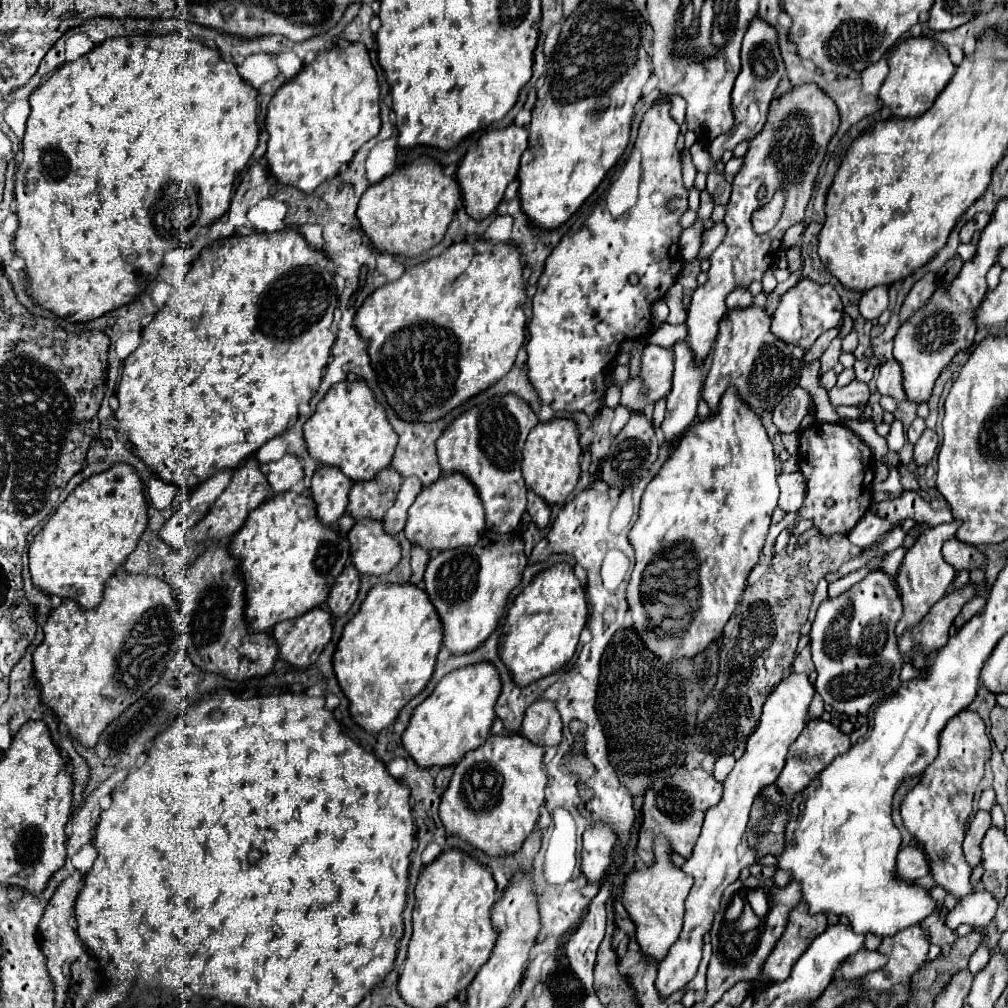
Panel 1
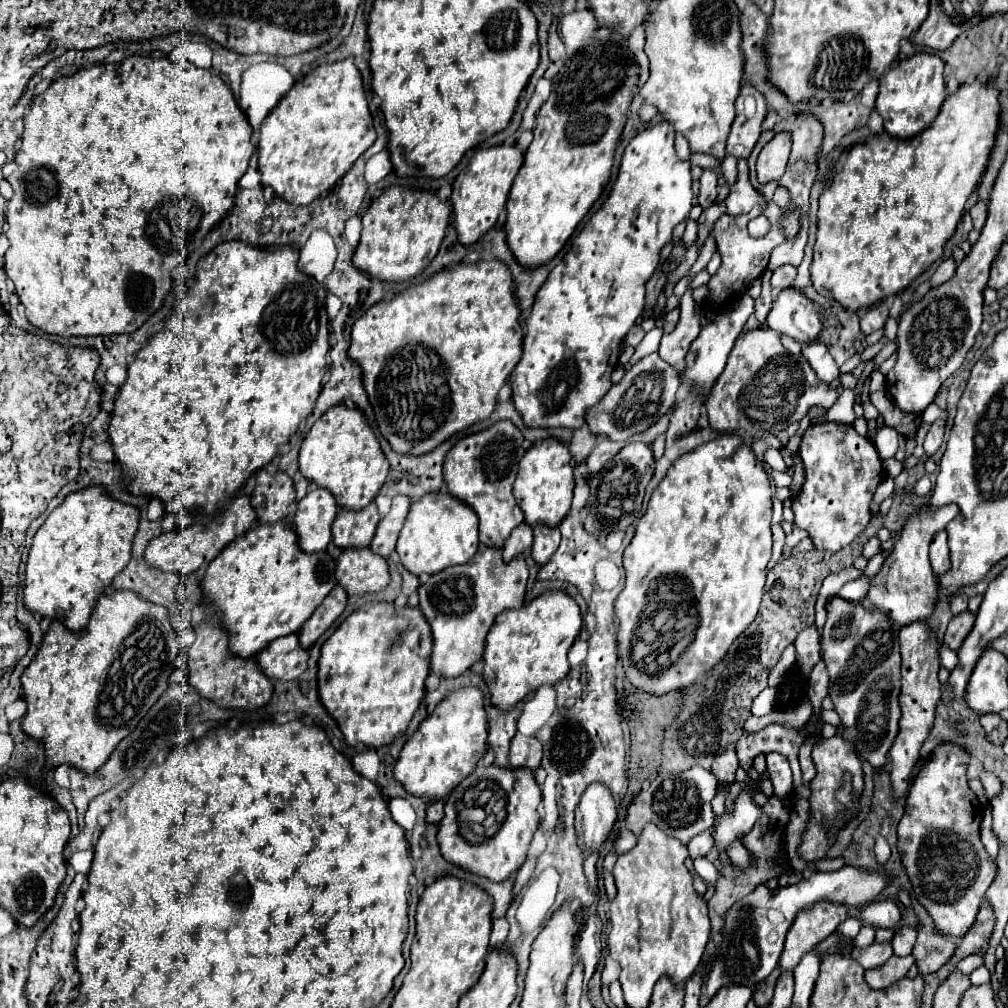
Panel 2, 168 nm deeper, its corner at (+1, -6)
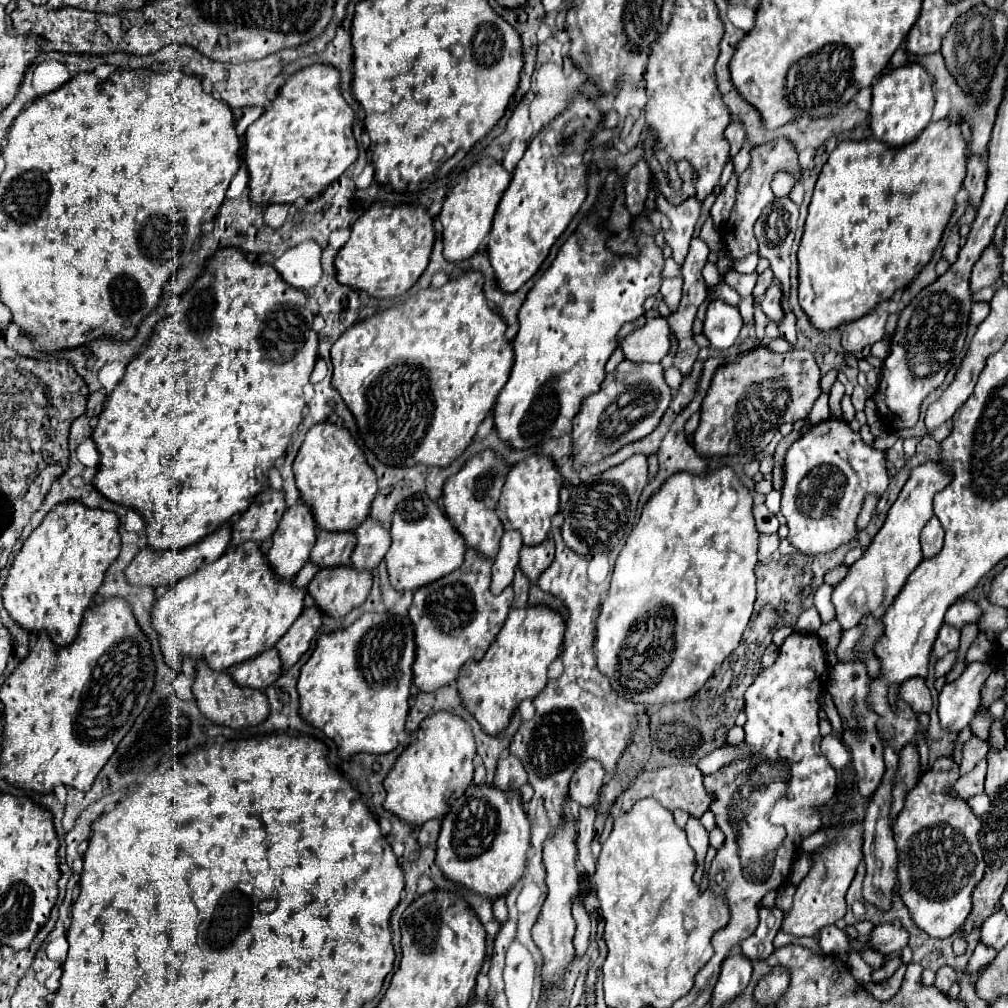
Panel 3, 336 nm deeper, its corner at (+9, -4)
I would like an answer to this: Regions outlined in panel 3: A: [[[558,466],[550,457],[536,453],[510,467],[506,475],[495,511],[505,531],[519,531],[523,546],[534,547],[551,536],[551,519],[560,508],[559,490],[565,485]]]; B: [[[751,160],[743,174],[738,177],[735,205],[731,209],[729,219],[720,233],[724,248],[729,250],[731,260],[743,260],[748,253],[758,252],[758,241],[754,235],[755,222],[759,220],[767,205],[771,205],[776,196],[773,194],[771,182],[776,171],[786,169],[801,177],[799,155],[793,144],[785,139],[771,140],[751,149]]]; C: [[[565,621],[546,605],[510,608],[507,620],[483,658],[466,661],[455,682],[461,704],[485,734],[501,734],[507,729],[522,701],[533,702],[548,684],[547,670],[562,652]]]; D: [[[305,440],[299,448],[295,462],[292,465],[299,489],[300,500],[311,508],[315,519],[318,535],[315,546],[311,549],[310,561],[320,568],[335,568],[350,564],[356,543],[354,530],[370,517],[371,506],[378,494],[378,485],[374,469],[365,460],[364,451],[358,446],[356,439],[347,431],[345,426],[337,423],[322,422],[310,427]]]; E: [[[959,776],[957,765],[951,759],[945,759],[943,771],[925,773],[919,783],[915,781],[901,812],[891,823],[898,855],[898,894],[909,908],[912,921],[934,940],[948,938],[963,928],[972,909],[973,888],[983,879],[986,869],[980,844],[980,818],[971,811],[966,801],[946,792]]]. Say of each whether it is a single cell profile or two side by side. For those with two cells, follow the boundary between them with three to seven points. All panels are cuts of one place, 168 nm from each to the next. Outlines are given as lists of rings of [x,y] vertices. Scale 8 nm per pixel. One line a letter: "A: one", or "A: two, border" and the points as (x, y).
A: one
B: one
C: one
D: two, border (318, 530), (321, 529), (328, 532), (353, 531)
E: one

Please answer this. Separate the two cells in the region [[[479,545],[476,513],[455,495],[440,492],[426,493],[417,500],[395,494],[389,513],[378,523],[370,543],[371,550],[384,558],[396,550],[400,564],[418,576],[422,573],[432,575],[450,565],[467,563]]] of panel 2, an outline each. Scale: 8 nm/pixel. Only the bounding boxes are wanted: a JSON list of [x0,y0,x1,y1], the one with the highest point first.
[[396,492,479,575],[370,494,412,558]]

